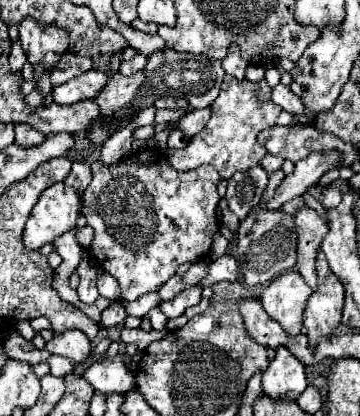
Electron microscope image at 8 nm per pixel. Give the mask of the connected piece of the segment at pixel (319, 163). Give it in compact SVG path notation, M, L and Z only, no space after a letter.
M312 152L306 160L300 160L294 172L280 182L272 200L266 204L266 210L278 210L284 202L302 196L308 188L316 186L320 178L334 168L334 160L338 160L334 152Z

